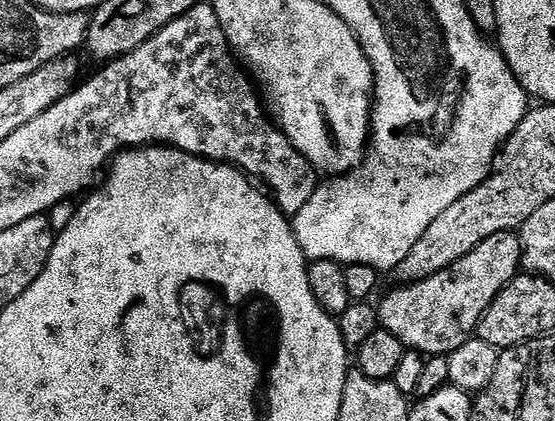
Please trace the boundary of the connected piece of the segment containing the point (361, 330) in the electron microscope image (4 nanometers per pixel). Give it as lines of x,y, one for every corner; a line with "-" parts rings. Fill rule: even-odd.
512,232
495,234
479,246
475,246
475,250
471,250
471,254
467,254
463,258
459,258
459,262
447,266
447,270
439,270
439,274
431,274
431,278
423,278
414,284
394,287
394,292
389,292
382,298
377,312
372,308
372,303
350,303
348,310
339,318
343,342
350,350
356,350
359,346
363,346
363,342
367,342
367,338
371,338
371,334
377,332
380,324
380,327
395,334
395,338
399,338
399,342
405,345
406,349
422,353
429,358
448,357
476,333
477,324
483,318
487,306
491,306
491,302
495,302
497,295
519,275
520,268
520,239

